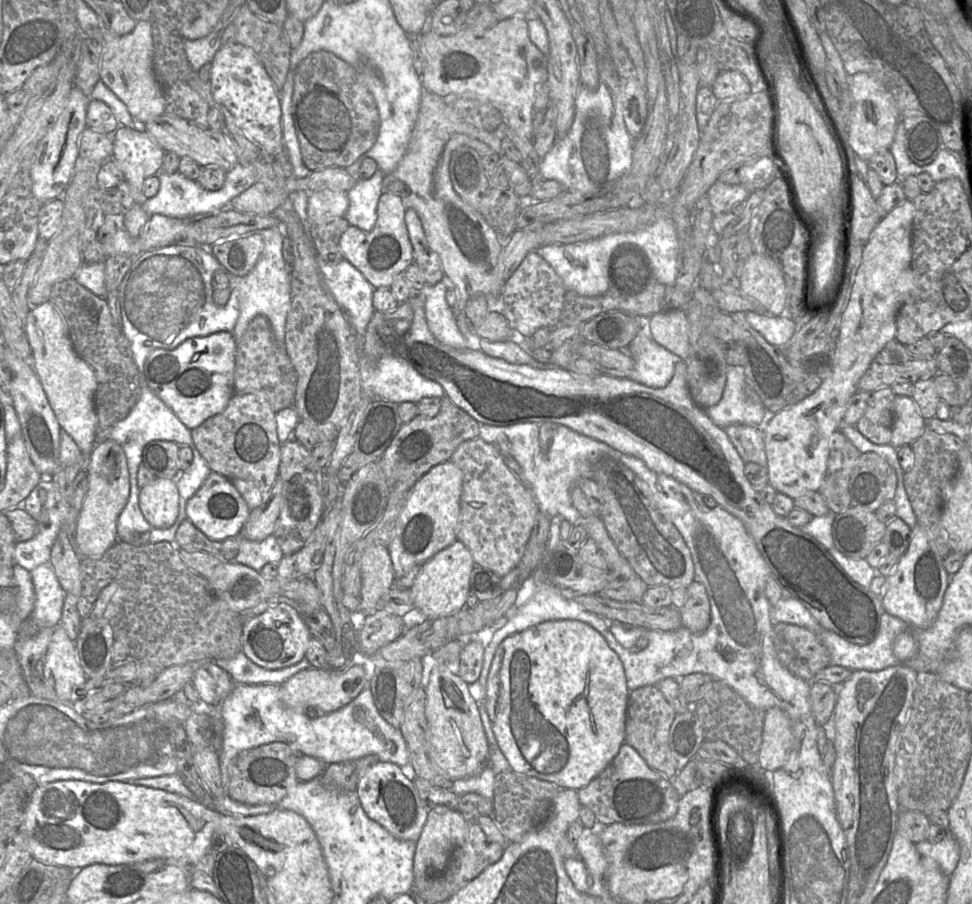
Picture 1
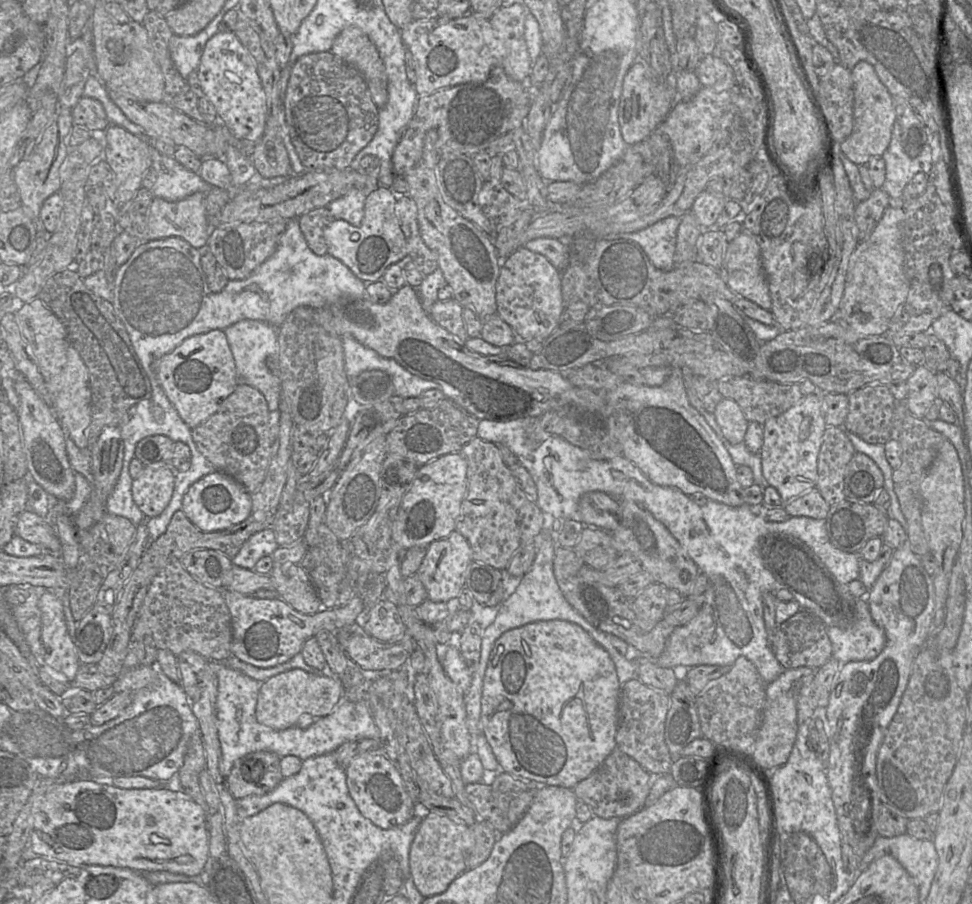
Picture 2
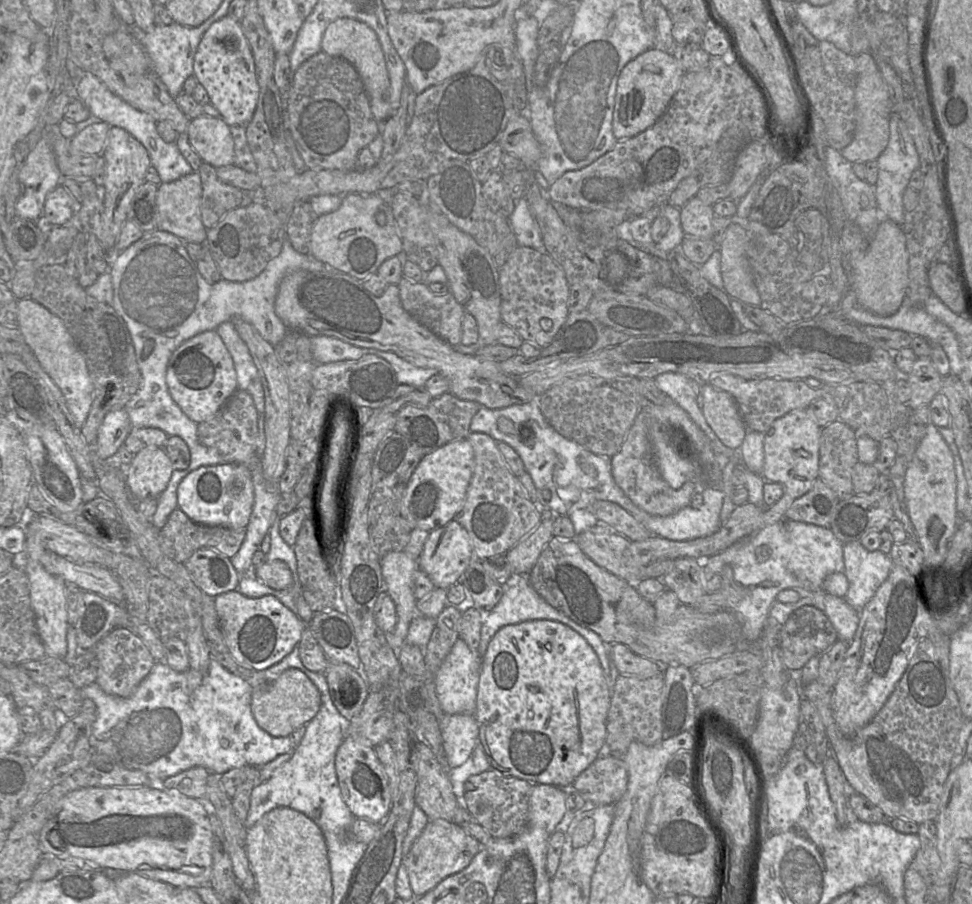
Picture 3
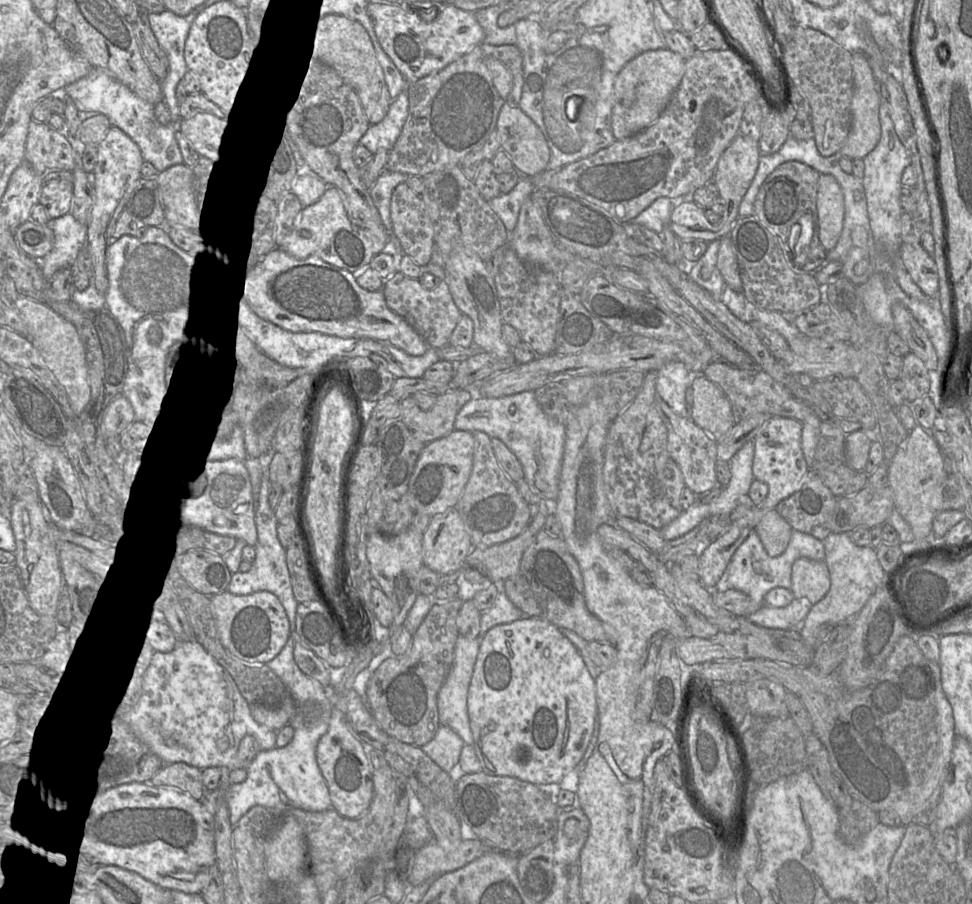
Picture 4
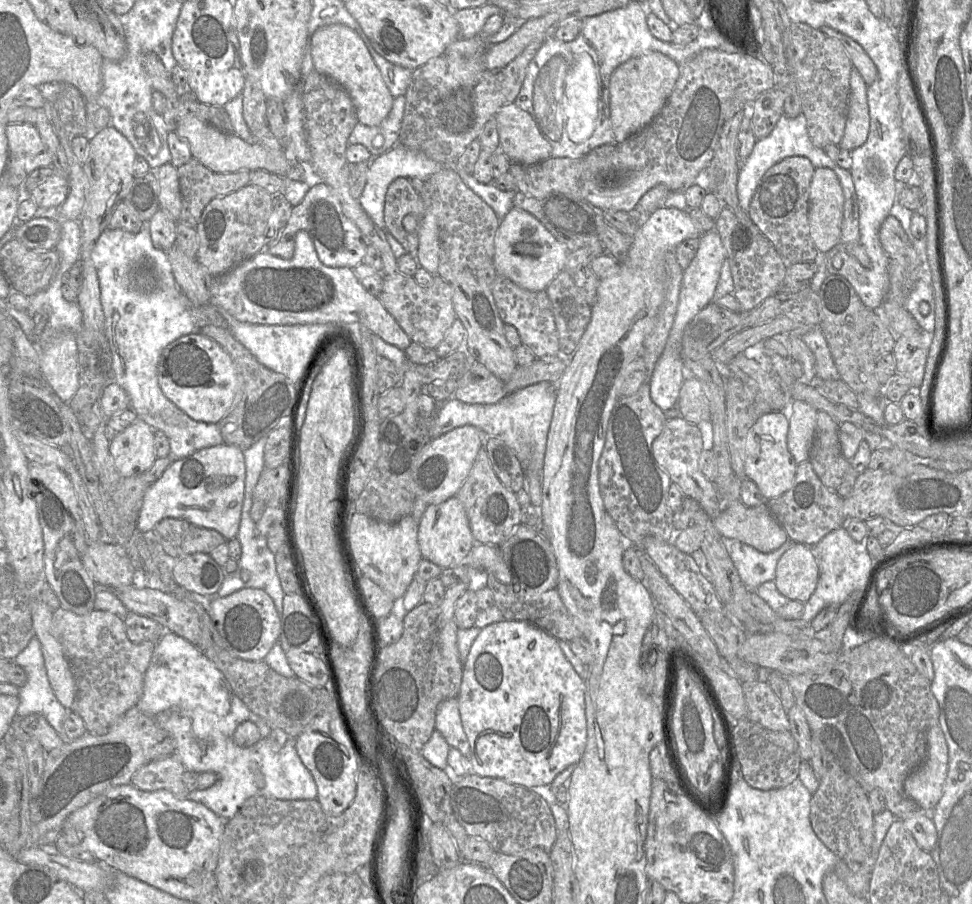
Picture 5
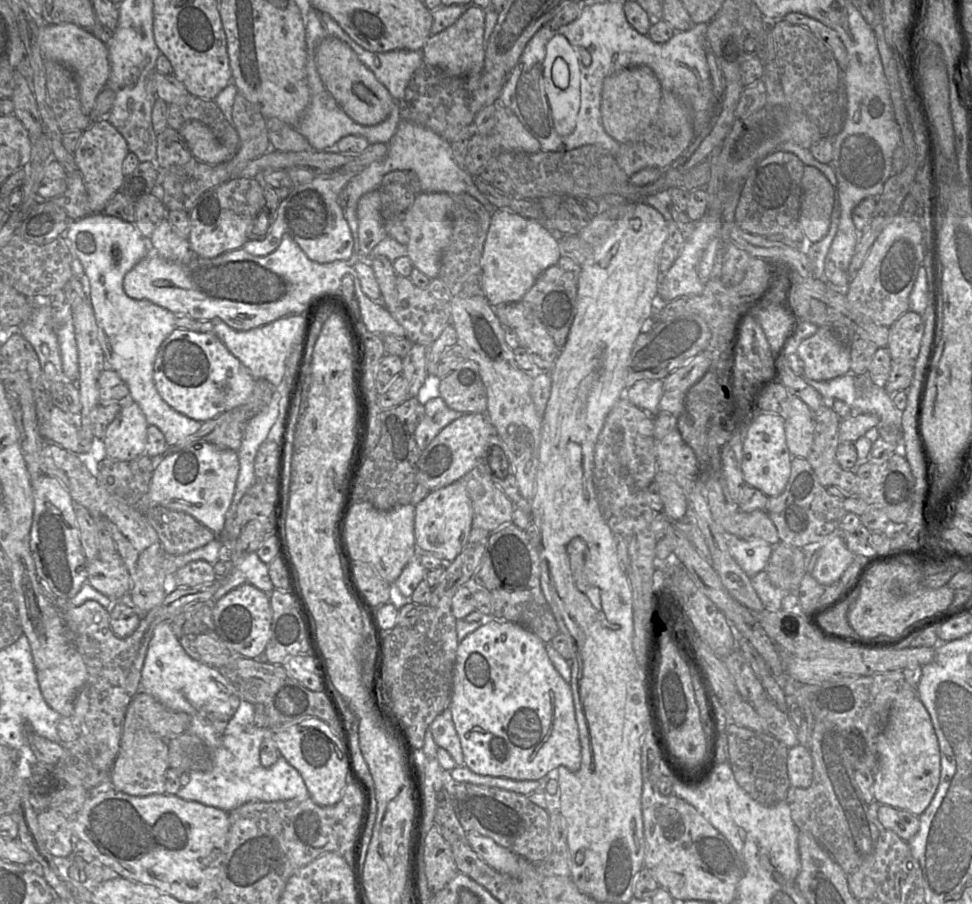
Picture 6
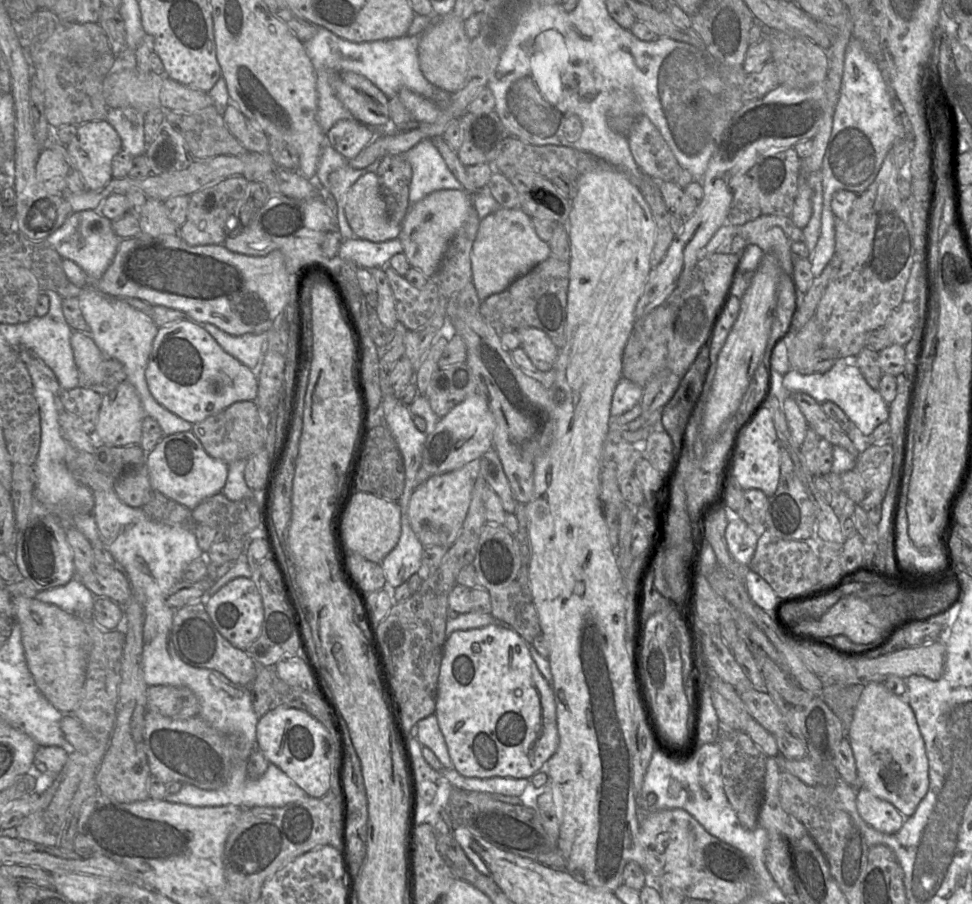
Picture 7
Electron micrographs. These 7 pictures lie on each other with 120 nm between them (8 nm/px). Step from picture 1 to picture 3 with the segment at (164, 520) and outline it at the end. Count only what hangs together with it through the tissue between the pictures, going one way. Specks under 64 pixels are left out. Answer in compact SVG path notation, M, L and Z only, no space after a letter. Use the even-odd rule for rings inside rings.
M147 447L133 455L126 485L134 500L158 498L166 489L173 472L162 447Z

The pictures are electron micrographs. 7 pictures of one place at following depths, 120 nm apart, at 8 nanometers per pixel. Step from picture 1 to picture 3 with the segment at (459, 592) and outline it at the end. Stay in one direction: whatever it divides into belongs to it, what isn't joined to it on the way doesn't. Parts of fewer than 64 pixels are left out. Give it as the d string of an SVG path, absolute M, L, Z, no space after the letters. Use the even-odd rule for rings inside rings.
M453 519L429 532L418 566L435 587L448 589L459 581L473 559L468 532Z

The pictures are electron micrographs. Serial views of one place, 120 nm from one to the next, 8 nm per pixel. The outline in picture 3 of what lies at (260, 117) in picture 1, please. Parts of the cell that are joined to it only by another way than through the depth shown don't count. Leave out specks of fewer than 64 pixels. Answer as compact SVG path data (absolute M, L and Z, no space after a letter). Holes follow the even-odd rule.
M226 15L209 27L197 48L193 69L193 75L207 91L210 103L229 126L246 126L251 121L260 87L254 57L240 21Z

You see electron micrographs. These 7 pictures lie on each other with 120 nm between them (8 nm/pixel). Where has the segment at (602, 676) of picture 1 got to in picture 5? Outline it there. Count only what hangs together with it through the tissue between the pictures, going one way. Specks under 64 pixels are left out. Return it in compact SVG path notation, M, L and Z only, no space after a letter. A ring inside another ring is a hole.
M502 620L483 627L463 662L462 679L457 694L461 723L470 746L471 772L479 776L503 779L527 788L549 785L568 766L578 764L584 753L587 741L585 692L586 681L577 674L566 659L558 640L543 629L529 622L518 620Z

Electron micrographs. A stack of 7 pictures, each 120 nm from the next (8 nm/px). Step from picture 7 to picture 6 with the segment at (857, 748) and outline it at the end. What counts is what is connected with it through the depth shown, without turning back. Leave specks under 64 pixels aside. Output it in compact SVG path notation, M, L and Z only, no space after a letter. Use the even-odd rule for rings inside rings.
M900 691L893 700L888 722L879 735L878 765L872 792L881 805L920 816L931 803L940 782L941 754L929 712L912 691Z

